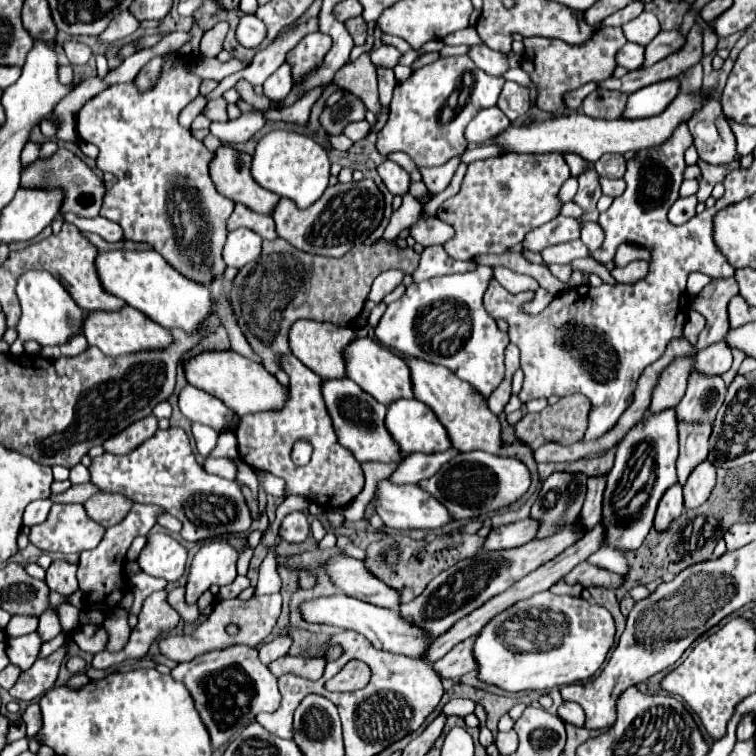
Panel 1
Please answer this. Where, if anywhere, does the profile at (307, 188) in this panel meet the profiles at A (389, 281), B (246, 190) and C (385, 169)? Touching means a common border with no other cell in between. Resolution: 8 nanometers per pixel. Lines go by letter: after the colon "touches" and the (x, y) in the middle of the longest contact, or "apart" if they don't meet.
A: apart
B: touches (258, 183)
C: apart

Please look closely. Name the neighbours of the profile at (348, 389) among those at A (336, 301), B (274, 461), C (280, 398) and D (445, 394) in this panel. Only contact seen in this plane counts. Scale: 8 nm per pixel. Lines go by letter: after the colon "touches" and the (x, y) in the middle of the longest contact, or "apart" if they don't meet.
A: apart
B: touches (333, 426)
C: apart
D: apart

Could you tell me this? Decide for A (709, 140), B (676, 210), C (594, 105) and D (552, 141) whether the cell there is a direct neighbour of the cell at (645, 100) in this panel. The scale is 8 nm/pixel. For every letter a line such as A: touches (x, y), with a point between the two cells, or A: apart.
A: apart
B: apart
C: touches (623, 107)
D: touches (650, 116)

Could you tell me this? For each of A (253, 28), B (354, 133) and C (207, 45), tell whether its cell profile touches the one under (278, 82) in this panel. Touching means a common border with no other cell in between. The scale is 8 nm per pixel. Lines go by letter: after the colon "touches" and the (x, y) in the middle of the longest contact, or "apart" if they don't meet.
A: apart
B: apart
C: apart

